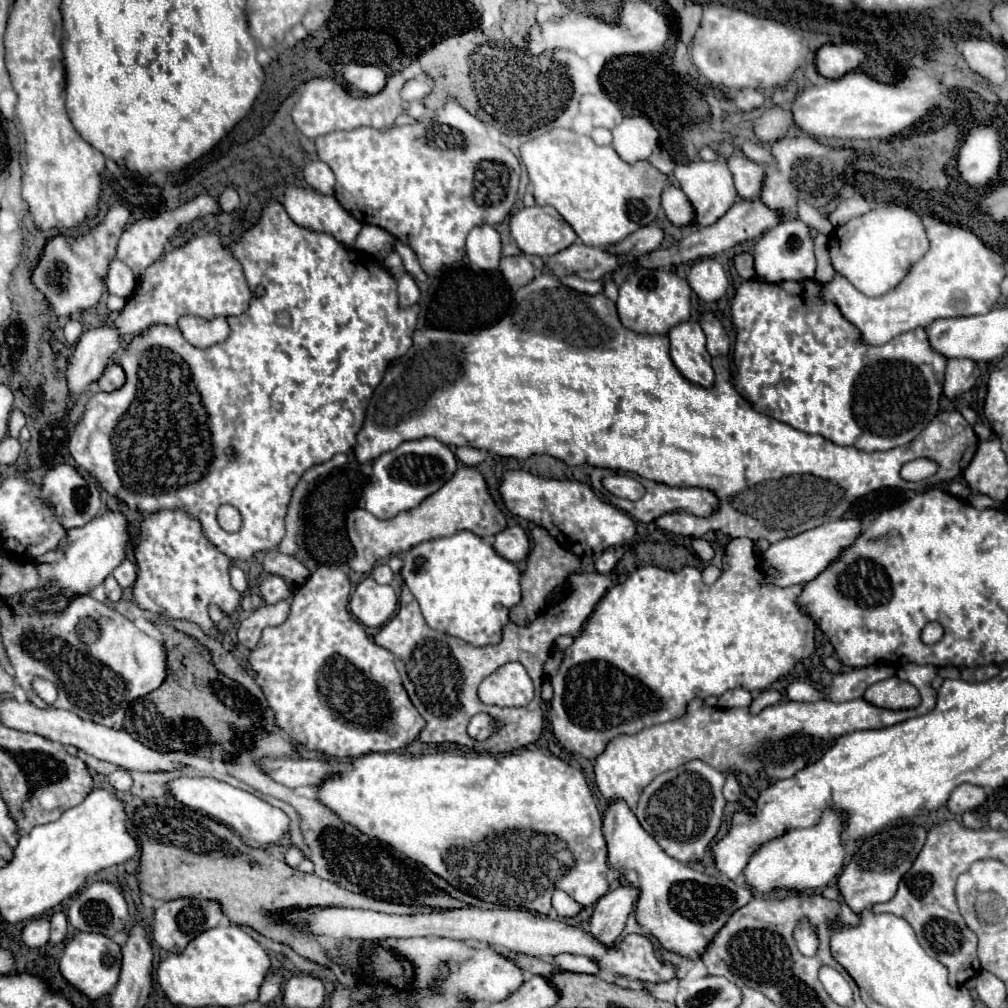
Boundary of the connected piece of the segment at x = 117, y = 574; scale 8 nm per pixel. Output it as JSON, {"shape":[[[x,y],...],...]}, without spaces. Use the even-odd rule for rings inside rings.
{"shape":[[[126,558],[126,560],[112,572],[112,576],[118,580],[118,584],[120,584],[122,588],[130,588],[130,586],[134,584],[134,578],[136,578],[136,564]]]}

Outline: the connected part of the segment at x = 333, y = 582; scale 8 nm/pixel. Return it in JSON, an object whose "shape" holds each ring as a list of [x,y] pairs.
{"shape":[[[320,566],[306,584],[294,592],[286,622],[266,628],[258,646],[250,650],[248,656],[248,664],[256,674],[256,684],[262,688],[272,708],[278,728],[306,750],[320,750],[336,758],[358,758],[370,752],[400,750],[414,742],[424,728],[424,718],[416,712],[400,682],[394,656],[382,646],[376,646],[366,636],[362,624],[348,614],[350,588],[352,584],[344,572]]]}

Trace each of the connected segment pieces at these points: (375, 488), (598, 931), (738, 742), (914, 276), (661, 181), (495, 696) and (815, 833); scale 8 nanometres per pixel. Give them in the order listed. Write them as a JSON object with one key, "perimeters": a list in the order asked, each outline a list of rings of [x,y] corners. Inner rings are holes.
{"perimeters":[[[[436,438],[402,442],[396,450],[384,452],[374,460],[374,466],[372,466],[374,472],[372,472],[370,484],[362,494],[364,508],[376,518],[382,518],[382,520],[392,518],[398,512],[418,506],[426,496],[442,488],[454,476],[456,468],[458,468],[456,456],[446,444],[438,442]]],[[[618,886],[608,890],[608,894],[604,894],[594,906],[588,932],[594,938],[600,938],[604,946],[610,946],[626,928],[626,920],[634,910],[636,898],[638,892],[632,886]]],[[[906,664],[898,670],[902,680],[912,682],[922,696],[918,708],[910,710],[884,710],[872,706],[864,698],[850,700],[850,702],[786,702],[764,708],[758,716],[752,716],[748,708],[706,708],[702,700],[694,700],[688,706],[688,714],[678,720],[656,724],[652,728],[640,730],[634,736],[616,736],[610,740],[606,750],[598,756],[594,764],[596,786],[602,792],[606,804],[612,802],[626,802],[630,810],[636,808],[642,790],[654,780],[654,776],[678,768],[694,758],[710,764],[720,772],[746,772],[754,774],[768,768],[770,778],[790,778],[806,764],[816,762],[830,744],[854,730],[872,730],[872,728],[886,728],[896,722],[904,722],[914,716],[922,716],[930,712],[936,704],[936,690],[930,682],[936,676],[936,666],[918,666]],[[768,754],[768,762],[766,762]]],[[[932,220],[926,226],[926,234],[930,240],[928,252],[910,268],[906,278],[884,296],[870,298],[862,294],[842,274],[822,284],[820,298],[838,306],[842,316],[860,330],[860,340],[864,344],[880,346],[902,332],[926,328],[938,318],[986,314],[998,302],[1000,282],[1006,272],[996,262],[996,254],[986,248],[980,238],[940,220]]],[[[552,128],[552,130],[548,130],[548,132],[546,132],[546,134],[542,134],[542,136],[536,136],[536,138],[532,138],[532,140],[526,140],[526,142],[522,142],[522,144],[518,146],[518,154],[514,154],[514,156],[516,156],[516,158],[518,158],[518,162],[520,162],[520,180],[522,180],[522,176],[526,176],[526,178],[528,178],[528,184],[526,184],[526,192],[524,192],[524,194],[520,196],[520,184],[522,184],[522,182],[518,180],[518,192],[516,192],[517,200],[515,204],[516,206],[514,210],[511,212],[511,215],[509,215],[509,218],[508,218],[509,227],[510,227],[510,216],[512,216],[514,212],[518,212],[520,208],[532,208],[532,206],[554,206],[554,208],[558,210],[558,214],[560,214],[560,216],[562,216],[562,218],[564,218],[564,220],[566,220],[566,222],[568,222],[568,224],[572,226],[572,230],[574,230],[574,232],[578,234],[578,238],[580,238],[580,240],[582,240],[582,242],[584,242],[586,246],[594,246],[594,248],[596,248],[596,246],[600,246],[600,248],[604,248],[604,246],[608,246],[608,244],[616,244],[616,242],[620,242],[620,240],[624,240],[624,238],[626,238],[628,234],[632,234],[634,230],[638,230],[638,228],[642,228],[642,226],[648,226],[648,224],[650,224],[650,222],[654,222],[654,220],[658,218],[658,214],[660,214],[660,192],[662,192],[662,188],[666,186],[666,180],[668,180],[668,178],[666,178],[666,176],[662,176],[662,174],[660,174],[660,172],[658,172],[656,168],[652,168],[652,166],[650,166],[648,162],[636,162],[636,164],[632,164],[632,166],[630,166],[630,164],[626,164],[626,162],[624,162],[624,160],[622,160],[622,158],[620,158],[618,154],[616,154],[616,150],[614,150],[612,146],[598,146],[598,144],[594,144],[594,140],[592,140],[592,138],[588,138],[588,136],[580,136],[580,134],[576,134],[576,132],[572,132],[572,130],[566,130],[566,128]]],[[[508,662],[490,674],[478,688],[484,704],[524,706],[534,696],[534,686],[520,662]]],[[[826,810],[816,826],[790,830],[784,836],[762,844],[750,858],[748,866],[744,868],[746,884],[758,894],[770,894],[778,888],[804,892],[826,886],[830,880],[838,876],[844,864],[846,850],[840,842],[840,828],[842,814],[836,810]]]]}

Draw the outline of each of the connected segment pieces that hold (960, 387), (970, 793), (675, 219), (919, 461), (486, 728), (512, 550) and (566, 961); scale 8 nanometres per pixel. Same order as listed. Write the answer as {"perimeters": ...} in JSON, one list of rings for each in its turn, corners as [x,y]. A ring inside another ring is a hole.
{"perimeters":[[[[948,360],[946,364],[946,380],[944,380],[944,398],[954,400],[968,392],[974,384],[976,378],[980,376],[980,370],[976,362],[972,360]]],[[[962,784],[952,792],[946,806],[952,814],[964,814],[968,810],[976,810],[978,806],[982,806],[984,800],[986,800],[986,792],[980,786]]],[[[666,186],[664,194],[662,194],[662,208],[666,212],[666,218],[674,224],[674,226],[688,226],[694,220],[694,210],[686,198],[686,194],[676,188],[676,186]]],[[[916,458],[916,460],[910,460],[902,466],[900,476],[908,482],[920,482],[920,480],[936,474],[936,470],[938,470],[938,464],[932,462],[930,458]]],[[[476,714],[468,724],[468,734],[476,740],[484,740],[494,732],[494,726],[490,724],[488,714]]],[[[510,526],[504,528],[500,534],[494,536],[494,550],[502,558],[508,558],[508,562],[520,562],[528,556],[528,536],[520,526]]],[[[558,954],[552,958],[556,972],[574,972],[574,974],[598,974],[600,966],[592,962],[592,958],[576,956],[576,954]]]]}

